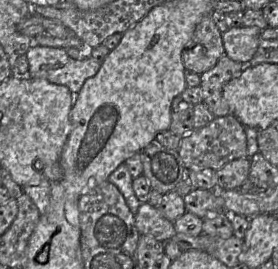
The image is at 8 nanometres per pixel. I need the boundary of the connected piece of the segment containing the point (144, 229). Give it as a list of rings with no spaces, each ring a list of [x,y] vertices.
[[[148,202],[139,207],[135,214],[135,224],[141,235],[150,236],[161,242],[169,241],[178,234],[174,224]]]

